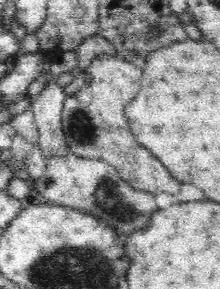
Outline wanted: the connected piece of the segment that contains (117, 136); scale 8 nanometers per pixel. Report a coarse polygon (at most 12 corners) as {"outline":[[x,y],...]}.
{"outline":[[96,57],[63,88],[70,153],[134,189],[180,193],[128,131],[142,69]]}

